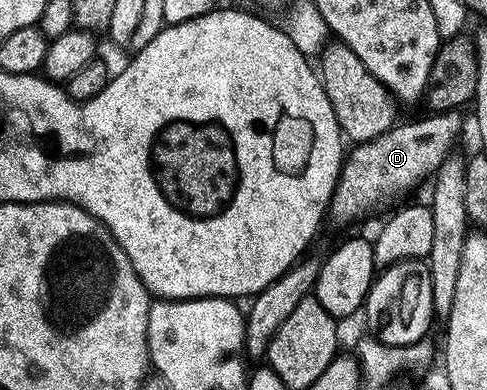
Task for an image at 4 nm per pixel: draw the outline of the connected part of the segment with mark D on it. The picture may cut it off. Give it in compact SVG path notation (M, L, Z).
M458 111L427 114L424 120L411 120L408 124L396 123L395 127L364 144L355 144L346 153L335 193L327 206L326 219L335 224L351 224L363 220L394 196L410 190L427 176L430 177L444 160L452 155L451 146L463 128Z

